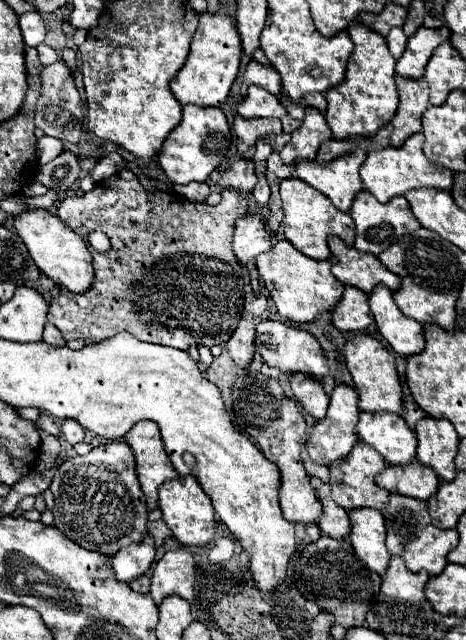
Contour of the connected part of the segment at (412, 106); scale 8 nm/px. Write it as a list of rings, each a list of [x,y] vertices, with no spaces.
[[[396,76],[396,86],[400,92],[398,112],[392,118],[394,132],[390,136],[392,146],[400,146],[406,138],[422,130],[420,118],[428,108],[428,82],[426,80],[404,80]]]

